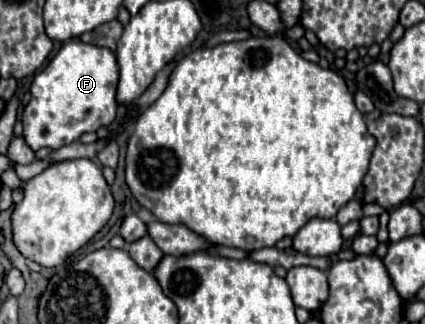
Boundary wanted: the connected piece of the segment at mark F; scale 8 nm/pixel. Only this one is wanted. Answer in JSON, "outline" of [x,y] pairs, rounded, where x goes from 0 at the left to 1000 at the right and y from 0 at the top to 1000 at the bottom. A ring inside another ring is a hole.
{"outline":[[[191,127],[153,133],[73,256],[73,312],[49,361],[59,441],[78,466],[96,454],[144,460],[205,404],[256,392],[275,355],[275,244],[280,207],[266,157]]]}

